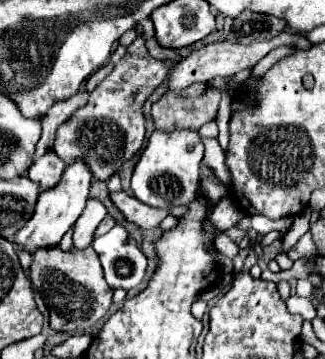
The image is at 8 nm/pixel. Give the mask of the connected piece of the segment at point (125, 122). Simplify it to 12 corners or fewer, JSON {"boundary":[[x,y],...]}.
{"boundary":[[141,41],[55,133],[69,165],[107,181],[145,139],[169,67]]}

